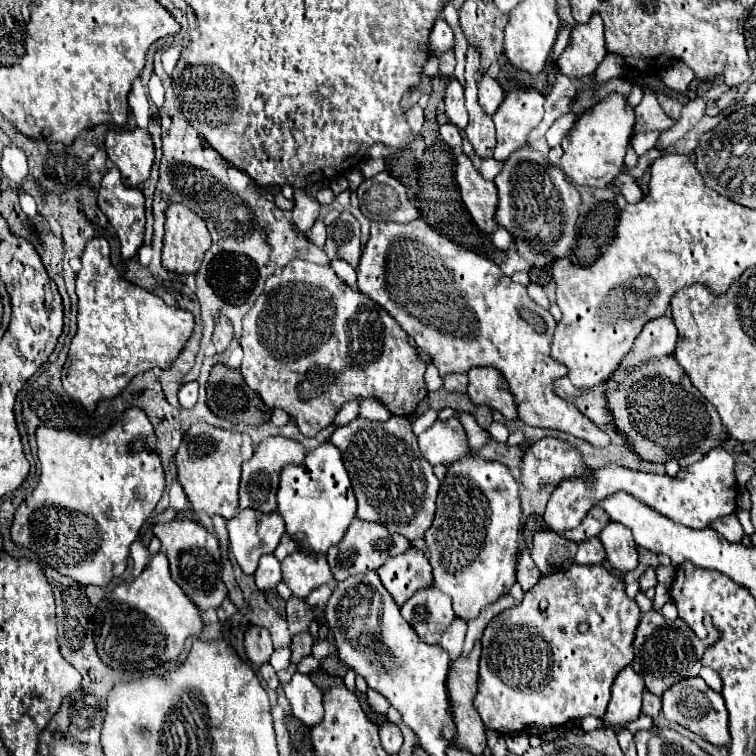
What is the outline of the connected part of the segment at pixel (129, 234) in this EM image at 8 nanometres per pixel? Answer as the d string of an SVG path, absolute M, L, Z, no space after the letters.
M113 167L103 175L101 189L99 189L99 209L105 213L109 223L115 227L115 233L121 241L121 257L131 259L139 247L143 245L143 233L145 233L145 197L135 187L125 187L119 175L119 169Z

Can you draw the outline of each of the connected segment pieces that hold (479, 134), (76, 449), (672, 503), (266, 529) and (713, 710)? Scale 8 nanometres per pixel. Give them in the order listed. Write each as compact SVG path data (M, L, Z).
M469 45L467 49L467 67L465 67L465 99L469 111L469 125L467 137L477 155L487 157L493 155L495 149L495 127L491 117L479 107L477 103L477 75L479 75L479 53L475 47Z
M129 409L115 429L109 429L97 437L39 427L37 445L41 477L35 491L19 505L15 513L11 539L13 543L31 549L41 563L57 569L61 575L73 577L83 585L107 587L113 577L119 577L125 571L129 547L165 491L165 471L157 453L155 429L141 409Z
M723 447L711 449L701 461L689 465L687 469L681 469L673 479L669 475L651 475L651 473L639 473L625 467L609 465L595 471L595 479L577 477L571 481L565 481L551 493L551 499L545 507L543 519L551 531L563 533L567 529L573 529L579 525L581 517L587 515L587 511L599 503L599 499L605 499L617 491L627 491L633 497L641 499L651 509L659 511L661 515L669 517L671 521L677 521L681 525L689 525L695 529L709 527L715 519L721 519L725 515L735 513L737 509L737 479L735 479L735 457L725 451Z
M243 509L227 521L229 547L245 573L255 573L257 559L273 553L285 533L283 517L273 513L259 513L257 509Z
M691 677L685 681L675 683L671 689L663 693L663 715L669 721L675 721L683 725L685 729L701 735L709 743L717 747L725 747L729 743L729 721L727 721L727 709L721 693L711 691L701 677Z

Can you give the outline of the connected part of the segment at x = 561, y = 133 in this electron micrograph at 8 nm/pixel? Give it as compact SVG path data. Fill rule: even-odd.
M563 115L563 117L559 117L559 119L549 127L549 131L545 133L545 139L547 139L549 147L555 147L555 145L561 143L561 139L565 137L565 133L567 133L567 131L571 129L571 125L573 125L573 119L575 119L575 115Z

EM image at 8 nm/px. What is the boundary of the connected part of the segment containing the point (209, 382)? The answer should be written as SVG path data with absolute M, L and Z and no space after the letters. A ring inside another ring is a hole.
M223 363L205 365L203 369L207 371L207 379L199 379L201 389L199 389L197 405L193 409L183 409L183 431L187 429L187 417L191 417L191 425L199 423L199 421L205 421L205 423L209 423L213 427L219 427L219 429L225 429L225 431L231 431L231 433L247 433L253 439L253 443L261 443L263 439L267 439L271 435L285 435L285 437L301 441L307 451L313 451L315 447L319 447L319 443L329 441L331 433L335 431L335 427L329 425L317 437L307 439L297 429L295 421L289 421L285 427L273 427L271 425L271 409L267 409L267 405L263 405L261 397L253 389L247 387L247 383L243 381L239 371L227 369ZM213 375L217 375L217 383L215 383Z

